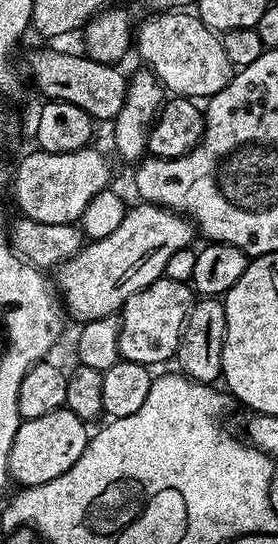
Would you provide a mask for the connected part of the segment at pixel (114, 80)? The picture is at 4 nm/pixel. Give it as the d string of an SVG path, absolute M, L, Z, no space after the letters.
M33 50L29 54L29 74L33 77L33 82L37 85L37 90L42 94L42 99L54 102L66 102L75 104L75 108L83 108L89 117L98 123L108 123L117 117L117 113L123 108L123 100L127 96L129 87L126 75L117 71L116 65L96 62L93 58L80 54L64 54L61 50Z

